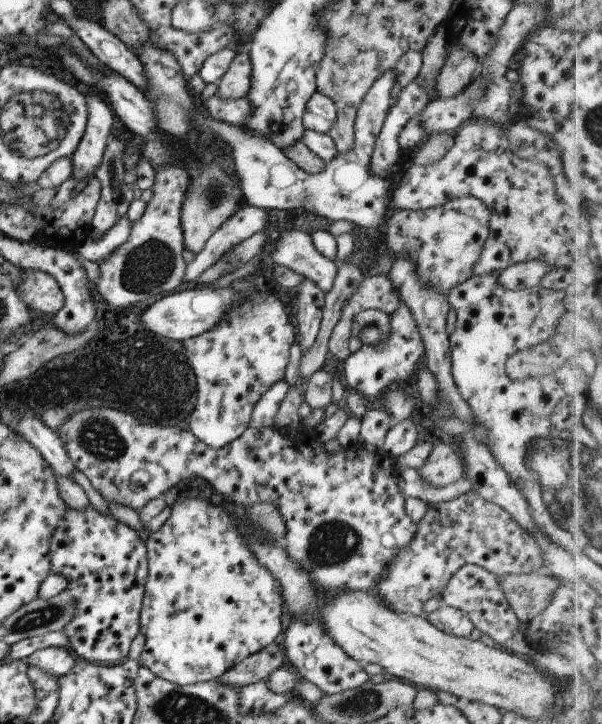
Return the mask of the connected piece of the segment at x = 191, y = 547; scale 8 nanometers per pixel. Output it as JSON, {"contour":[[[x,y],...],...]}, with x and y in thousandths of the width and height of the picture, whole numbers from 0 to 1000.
{"contour":[[[306,686],[301,691],[291,691],[282,699],[279,714],[271,727],[257,735],[246,736],[239,750],[246,791],[239,807],[239,822],[229,859],[229,873],[239,878],[239,888],[228,912],[231,920],[241,921],[257,934],[297,948],[357,941],[359,935],[365,935],[377,924],[390,920],[405,909],[437,898],[460,881],[460,876],[467,873],[467,856],[463,854],[467,854],[470,836],[463,802],[437,780],[429,778],[409,743],[399,739],[392,731],[392,724],[382,717],[382,707],[372,698],[354,698],[334,688]]]}

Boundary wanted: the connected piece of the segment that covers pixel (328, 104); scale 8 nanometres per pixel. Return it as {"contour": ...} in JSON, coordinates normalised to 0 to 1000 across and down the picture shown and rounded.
{"contour":[[[520,128],[508,141],[502,160],[503,174],[515,181],[542,184],[556,169],[558,149],[553,140],[537,128]]]}

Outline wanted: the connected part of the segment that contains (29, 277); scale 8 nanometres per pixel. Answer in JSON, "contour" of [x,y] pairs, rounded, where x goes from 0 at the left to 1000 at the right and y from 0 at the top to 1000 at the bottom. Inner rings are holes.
{"contour":[[[37,373],[30,405],[47,425],[71,434],[91,434],[106,419],[106,409],[91,385],[68,374]]]}

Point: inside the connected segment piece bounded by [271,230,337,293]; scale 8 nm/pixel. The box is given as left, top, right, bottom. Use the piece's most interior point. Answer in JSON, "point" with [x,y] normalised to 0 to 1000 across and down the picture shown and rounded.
{"point":[488,345]}

